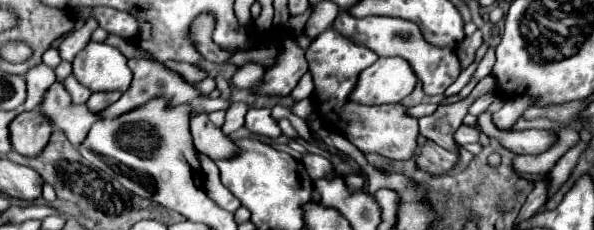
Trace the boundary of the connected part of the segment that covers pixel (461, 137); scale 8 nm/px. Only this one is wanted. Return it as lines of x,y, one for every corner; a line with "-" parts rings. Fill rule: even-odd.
461,125
455,131
455,141
457,145
467,145
467,143
477,143
481,137
481,129
479,127
469,127
469,125

